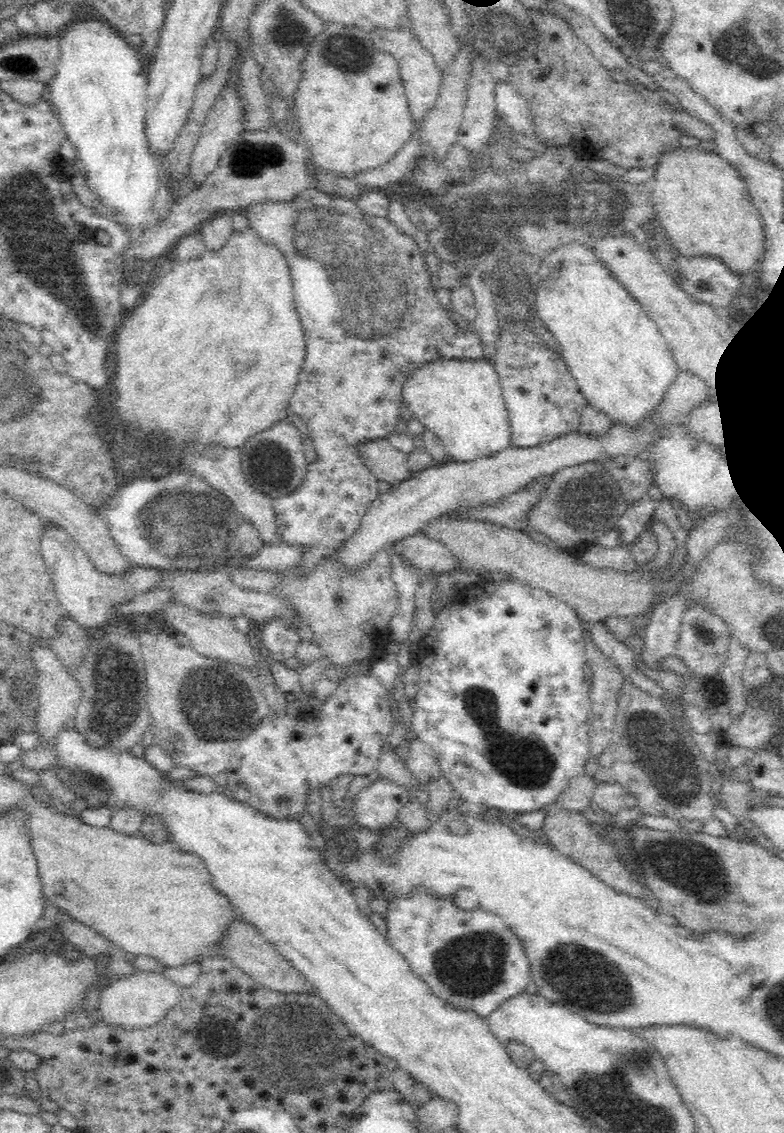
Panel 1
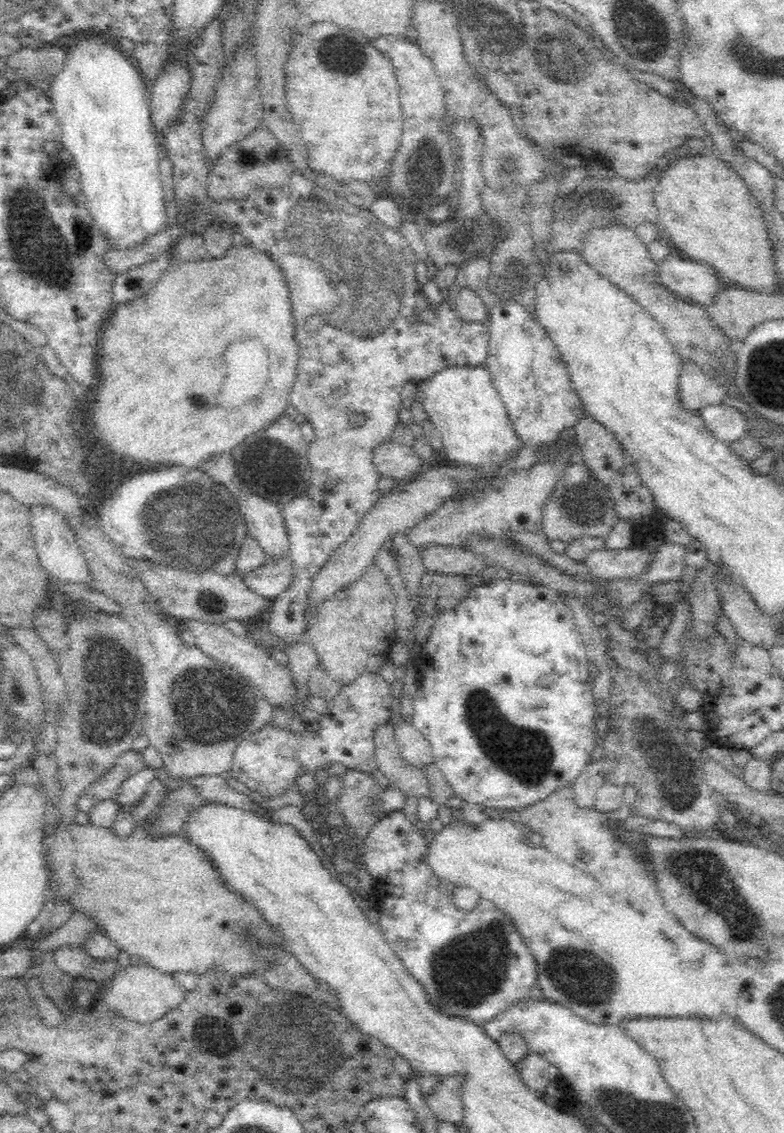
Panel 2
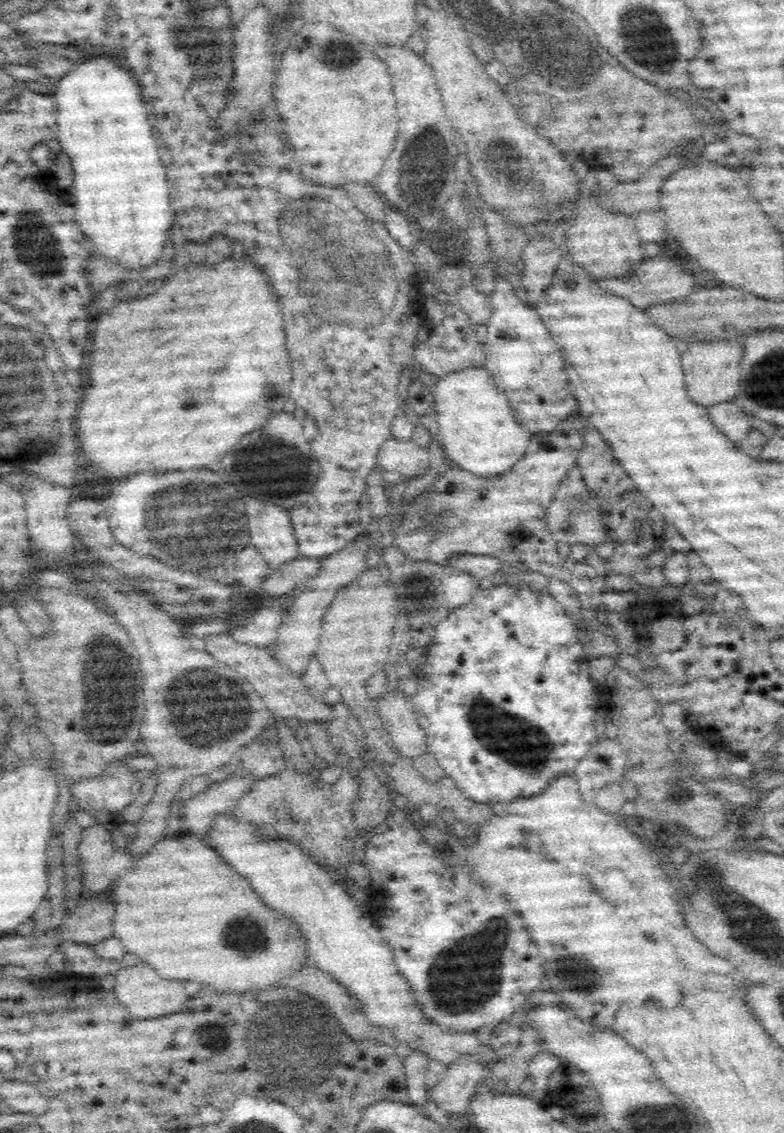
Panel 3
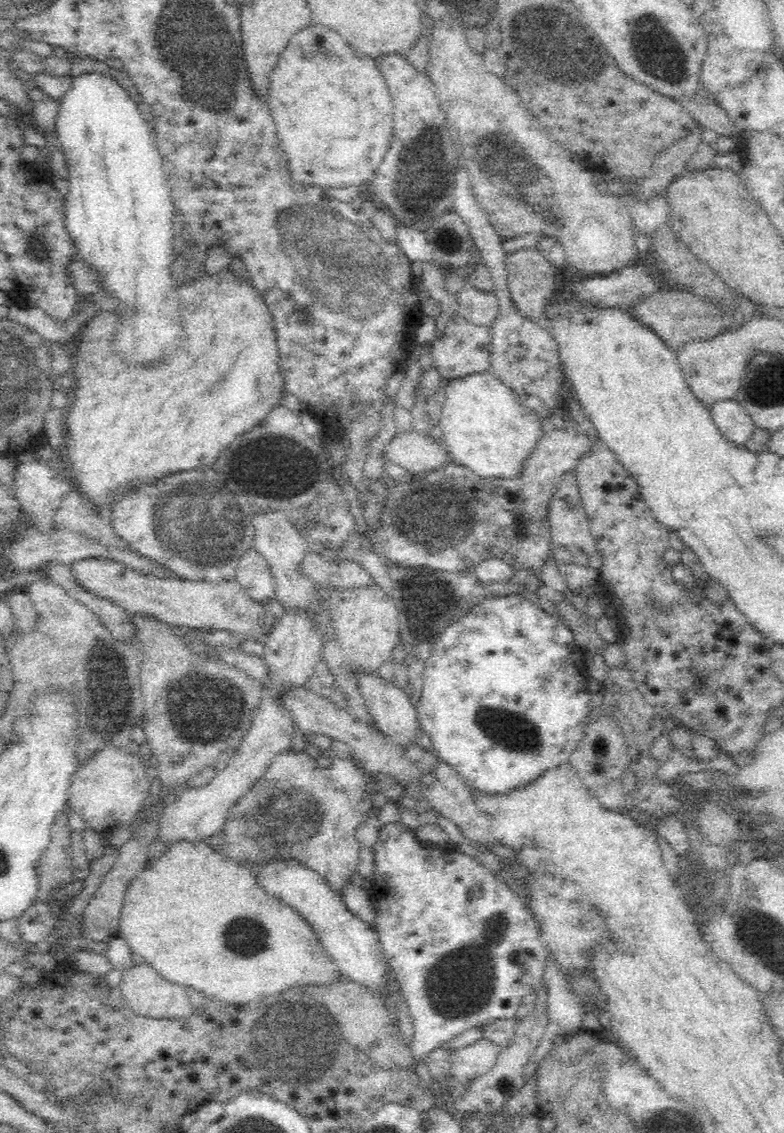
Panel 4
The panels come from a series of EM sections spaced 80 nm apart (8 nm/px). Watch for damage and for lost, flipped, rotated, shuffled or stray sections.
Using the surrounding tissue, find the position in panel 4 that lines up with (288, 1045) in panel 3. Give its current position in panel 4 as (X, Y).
(288, 1045)

